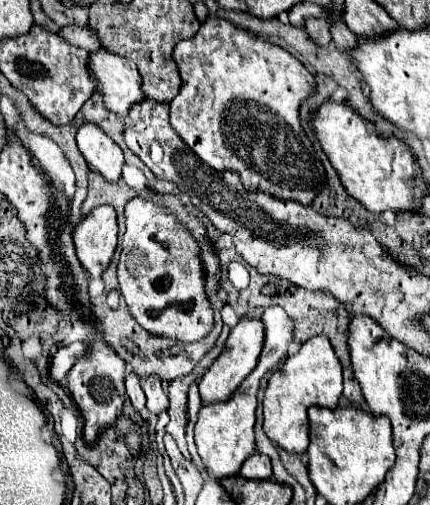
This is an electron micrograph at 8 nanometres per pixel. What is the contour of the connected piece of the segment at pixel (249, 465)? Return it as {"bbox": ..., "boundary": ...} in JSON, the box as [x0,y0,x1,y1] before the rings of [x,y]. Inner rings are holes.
{"bbox":[240,452,272,480],"boundary":[[[254,452],[240,468],[240,476],[248,478],[248,480],[268,480],[272,476],[272,466],[270,466],[270,458]]]}

